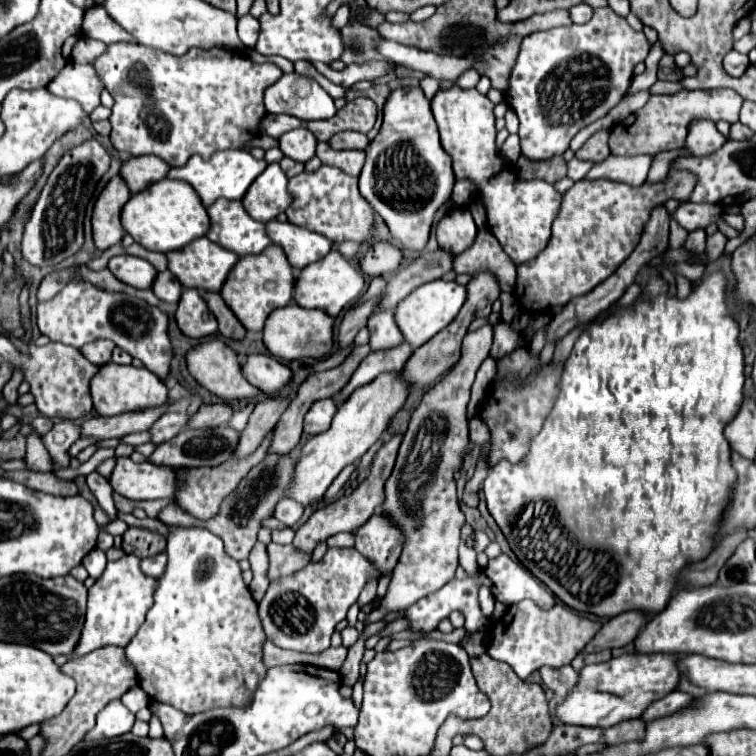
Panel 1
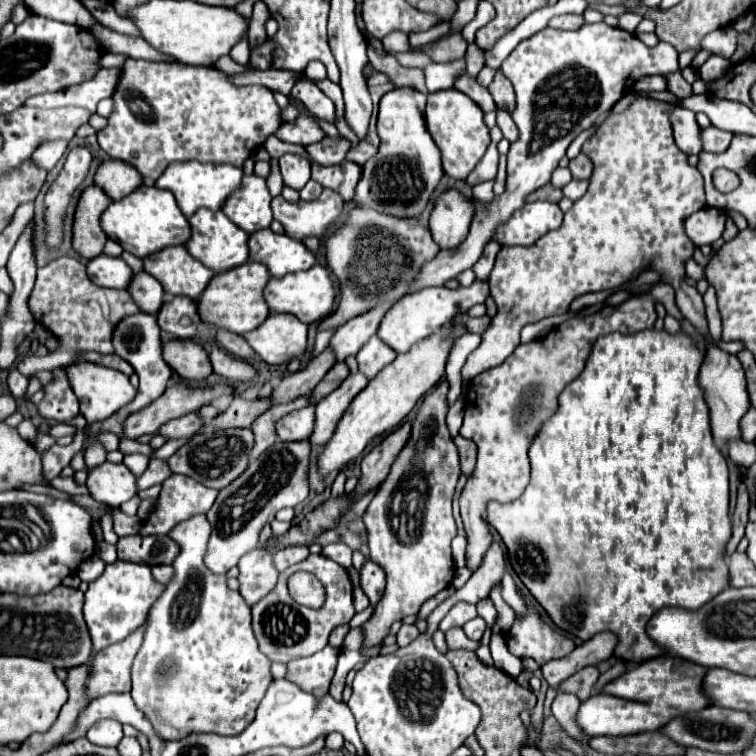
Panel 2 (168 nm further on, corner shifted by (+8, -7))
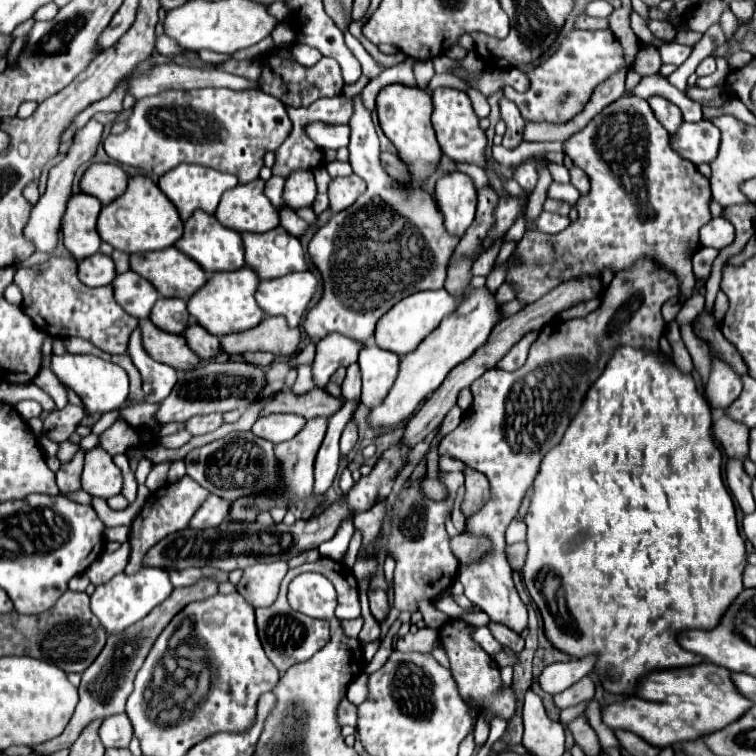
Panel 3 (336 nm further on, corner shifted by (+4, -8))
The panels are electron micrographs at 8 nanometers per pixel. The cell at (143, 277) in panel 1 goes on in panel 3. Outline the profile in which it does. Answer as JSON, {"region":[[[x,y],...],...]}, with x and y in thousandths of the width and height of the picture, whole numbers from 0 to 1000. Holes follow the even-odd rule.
{"region":[[[127,335],[103,348],[103,366],[116,380],[135,380],[146,377],[153,366],[153,351],[148,340],[138,335]]]}

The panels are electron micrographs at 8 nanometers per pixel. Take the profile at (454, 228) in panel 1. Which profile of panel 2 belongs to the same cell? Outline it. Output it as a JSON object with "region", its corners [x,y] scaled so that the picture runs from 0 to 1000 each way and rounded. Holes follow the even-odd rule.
{"region":[[[595,249],[585,254],[569,286],[569,307],[582,328],[603,328],[619,312],[619,302],[627,286],[627,270],[622,262]]]}

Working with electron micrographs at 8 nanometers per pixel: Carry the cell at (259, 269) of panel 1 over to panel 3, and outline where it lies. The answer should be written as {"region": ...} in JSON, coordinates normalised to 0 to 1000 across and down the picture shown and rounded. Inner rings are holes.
{"region":[[[320,353],[315,358],[283,361],[270,382],[259,385],[249,398],[249,414],[280,443],[296,446],[304,440],[317,440],[339,433],[349,422],[349,411],[341,406],[336,388],[341,382],[341,364],[331,353]]]}

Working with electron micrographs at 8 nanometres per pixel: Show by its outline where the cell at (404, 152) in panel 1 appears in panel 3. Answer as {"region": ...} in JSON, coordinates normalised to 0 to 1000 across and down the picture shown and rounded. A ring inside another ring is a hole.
{"region":[[[513,112],[500,123],[497,131],[497,144],[500,144],[500,160],[508,173],[508,179],[521,189],[526,197],[526,208],[534,213],[542,229],[542,242],[534,245],[537,250],[545,250],[563,239],[579,221],[585,210],[582,192],[577,187],[569,152],[571,152],[571,128],[566,120],[556,115],[540,115],[540,112]]]}

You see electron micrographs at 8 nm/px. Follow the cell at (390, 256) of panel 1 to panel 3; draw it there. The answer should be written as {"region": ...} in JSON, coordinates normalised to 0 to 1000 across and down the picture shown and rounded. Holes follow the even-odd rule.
{"region":[[[476,123],[468,126],[468,152],[460,168],[463,218],[484,239],[487,250],[466,274],[444,282],[423,300],[407,324],[407,335],[429,372],[429,393],[402,422],[402,435],[415,454],[442,438],[487,451],[495,443],[500,422],[526,398],[550,385],[587,380],[593,345],[608,319],[590,308],[585,282],[561,250],[532,255],[526,239],[503,221],[492,147],[479,136]]]}

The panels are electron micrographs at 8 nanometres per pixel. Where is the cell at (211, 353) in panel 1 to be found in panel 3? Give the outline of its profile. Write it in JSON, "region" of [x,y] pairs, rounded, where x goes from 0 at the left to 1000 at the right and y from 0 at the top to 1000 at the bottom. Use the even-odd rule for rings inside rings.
{"region":[[[185,422],[185,435],[190,462],[198,467],[201,475],[238,491],[251,491],[265,480],[265,472],[249,459],[241,443],[212,438],[198,422]]]}

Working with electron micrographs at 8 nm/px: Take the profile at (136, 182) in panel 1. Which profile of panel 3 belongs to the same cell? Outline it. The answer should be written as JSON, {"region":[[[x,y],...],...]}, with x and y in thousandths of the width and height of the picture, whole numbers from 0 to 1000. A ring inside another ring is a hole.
{"region":[[[122,216],[111,229],[106,247],[111,255],[130,261],[135,271],[143,271],[167,253],[169,237],[169,229],[151,216]]]}

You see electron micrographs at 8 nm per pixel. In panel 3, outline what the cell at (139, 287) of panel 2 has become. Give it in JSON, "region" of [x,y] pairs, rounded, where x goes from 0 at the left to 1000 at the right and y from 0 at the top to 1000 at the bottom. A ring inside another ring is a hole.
{"region":[[[177,358],[161,361],[151,369],[151,390],[161,409],[183,422],[196,422],[204,401],[209,398],[209,385],[198,372],[185,366]]]}

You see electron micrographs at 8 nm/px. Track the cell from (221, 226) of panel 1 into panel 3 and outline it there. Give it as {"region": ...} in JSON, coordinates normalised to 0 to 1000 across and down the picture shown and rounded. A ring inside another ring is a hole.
{"region":[[[265,276],[243,295],[243,311],[233,319],[233,327],[243,337],[249,337],[259,348],[265,348],[272,361],[312,358],[317,353],[323,353],[323,327],[320,327],[317,308],[291,298],[283,284],[275,284],[270,279],[265,279]]]}

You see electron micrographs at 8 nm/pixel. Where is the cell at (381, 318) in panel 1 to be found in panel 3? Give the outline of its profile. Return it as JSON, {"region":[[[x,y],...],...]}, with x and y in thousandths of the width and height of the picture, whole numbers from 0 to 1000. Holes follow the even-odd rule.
{"region":[[[489,454],[476,464],[476,491],[479,491],[479,536],[500,536],[513,515],[519,512],[526,493],[529,472],[519,464],[508,464]]]}

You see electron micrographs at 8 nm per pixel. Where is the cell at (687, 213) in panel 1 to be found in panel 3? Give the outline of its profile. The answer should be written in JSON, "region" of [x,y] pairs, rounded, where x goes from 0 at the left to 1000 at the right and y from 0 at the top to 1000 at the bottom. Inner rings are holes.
{"region":[[[958,287],[939,290],[926,303],[926,324],[929,327],[944,327],[955,329],[971,319],[971,298]]]}

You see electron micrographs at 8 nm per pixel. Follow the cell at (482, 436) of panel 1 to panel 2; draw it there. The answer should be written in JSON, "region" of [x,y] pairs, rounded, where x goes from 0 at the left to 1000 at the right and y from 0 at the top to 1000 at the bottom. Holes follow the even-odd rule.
{"region":[[[603,577],[603,579],[601,579],[601,587],[603,587],[606,601],[608,601],[611,627],[614,627],[616,632],[622,632],[624,624],[627,624],[627,614],[630,614],[630,590],[627,590],[622,582],[614,582],[611,577]]]}

